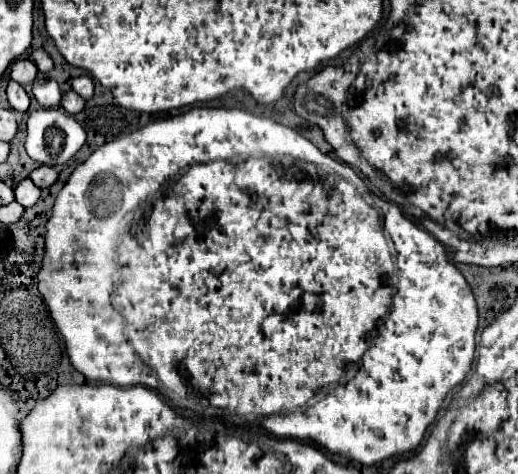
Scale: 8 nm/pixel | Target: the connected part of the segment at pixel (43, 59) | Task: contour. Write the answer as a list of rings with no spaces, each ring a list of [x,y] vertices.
[[[33,50],[29,54],[29,60],[39,68],[39,72],[49,72],[53,68],[53,60],[45,50]]]

